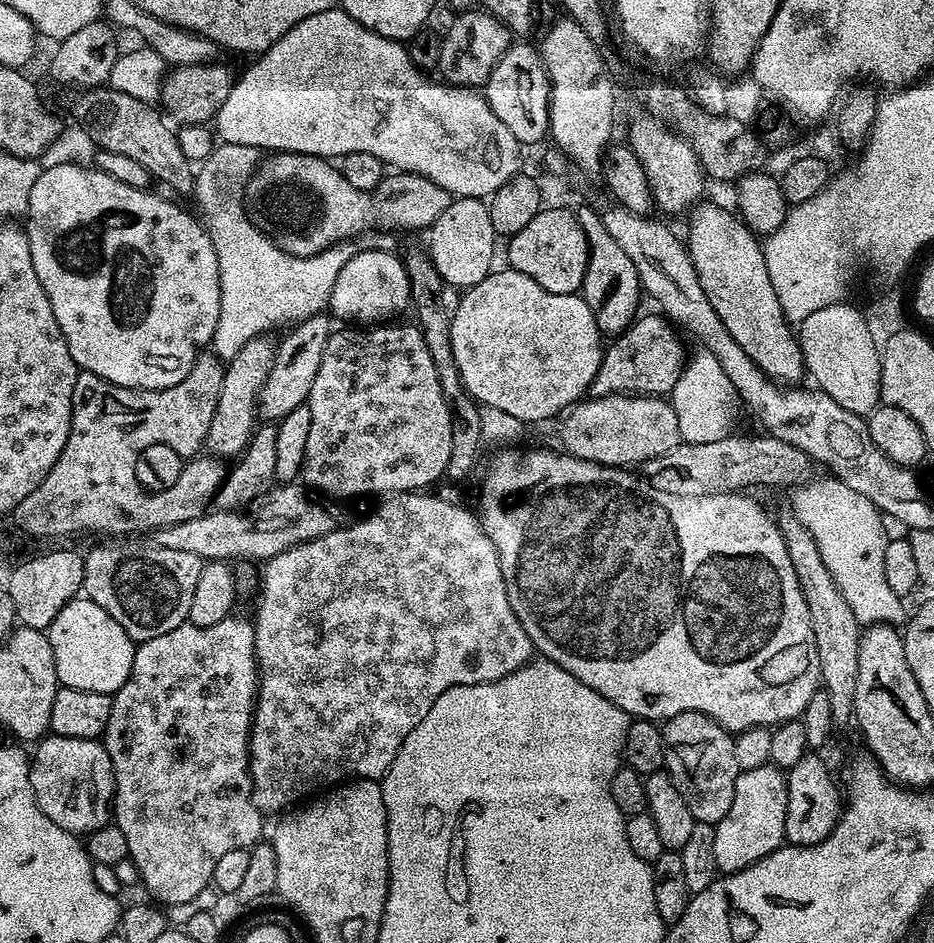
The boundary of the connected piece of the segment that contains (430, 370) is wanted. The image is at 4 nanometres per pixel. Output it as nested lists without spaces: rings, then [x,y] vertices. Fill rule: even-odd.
[[[388,322],[383,326],[340,326],[331,333],[329,340],[326,342],[325,352],[322,354],[321,366],[318,367],[318,374],[314,377],[313,388],[309,392],[306,405],[310,410],[310,432],[306,442],[306,454],[304,455],[304,467],[302,469],[302,480],[305,485],[311,489],[322,488],[326,492],[330,492],[334,496],[368,496],[371,492],[380,492],[379,494],[391,494],[393,492],[415,492],[417,490],[427,489],[428,484],[432,484],[436,479],[443,477],[450,462],[452,450],[452,434],[453,434],[453,409],[450,407],[447,397],[443,394],[442,382],[439,381],[438,370],[435,369],[434,360],[430,356],[430,350],[427,349],[427,344],[424,341],[424,336],[421,329],[415,323],[411,324],[396,324],[400,322]]]

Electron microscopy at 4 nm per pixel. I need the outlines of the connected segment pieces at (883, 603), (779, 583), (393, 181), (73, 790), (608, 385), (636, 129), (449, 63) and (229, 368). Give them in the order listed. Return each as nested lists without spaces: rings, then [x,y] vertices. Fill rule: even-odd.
[[[823,474],[815,480],[809,478],[803,484],[791,489],[791,511],[810,530],[830,578],[842,590],[846,606],[854,610],[854,618],[862,626],[891,624],[900,626],[905,623],[905,601],[886,583],[884,559],[890,533],[884,529],[885,517],[880,509],[866,498],[850,490],[846,482],[837,480],[831,474]]]
[[[516,446],[500,451],[504,450],[493,458],[492,469],[484,480],[478,519],[496,547],[510,606],[531,638],[533,649],[543,659],[553,660],[562,670],[574,674],[578,682],[590,686],[632,718],[663,722],[683,712],[701,712],[714,718],[726,731],[739,734],[748,728],[779,726],[803,717],[810,698],[822,684],[814,626],[780,525],[768,517],[767,510],[760,508],[758,501],[751,500],[748,497],[751,495],[743,491],[708,496],[666,494],[666,490],[650,486],[648,480],[627,467],[583,460],[563,450],[551,452],[548,448],[536,448],[521,460]]]
[[[276,152],[269,155],[253,173],[246,186],[246,197],[256,207],[255,215],[262,221],[263,227],[284,251],[294,256],[318,256],[331,249],[335,240],[368,232],[375,224],[384,228],[427,230],[442,210],[452,204],[452,193],[428,176],[420,176],[416,172],[392,175],[380,183],[377,192],[367,192],[352,186],[335,163],[321,156]]]
[[[48,734],[35,745],[36,753],[30,756],[32,773],[30,782],[40,803],[40,809],[62,830],[77,834],[91,834],[102,827],[111,825],[114,820],[114,801],[116,798],[116,775],[112,769],[112,759],[99,739],[66,738]]]
[[[663,315],[643,316],[615,337],[609,343],[612,345],[604,348],[604,358],[590,389],[592,396],[635,394],[667,397],[671,393],[686,367],[681,333]]]
[[[647,119],[633,122],[627,143],[645,167],[655,207],[664,212],[687,213],[693,206],[701,203],[705,195],[706,173],[700,166],[700,158],[691,144],[684,137],[676,135],[663,120]]]
[[[473,10],[462,12],[457,20],[443,33],[439,75],[449,84],[459,84],[461,88],[479,89],[487,85],[488,76],[507,54],[510,47],[510,33],[503,21],[488,12]]]
[[[271,335],[256,336],[248,344],[244,344],[235,356],[227,361],[224,370],[224,385],[222,394],[218,398],[218,406],[215,408],[214,422],[208,431],[206,448],[214,457],[227,458],[226,456],[239,457],[247,448],[253,432],[258,427],[258,401],[263,384],[274,366],[276,348]]]

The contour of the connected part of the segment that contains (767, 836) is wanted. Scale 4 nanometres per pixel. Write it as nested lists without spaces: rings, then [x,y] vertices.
[[[769,762],[754,770],[741,771],[734,786],[734,802],[726,818],[714,826],[714,858],[721,873],[742,870],[782,847],[785,843],[787,801],[788,777],[775,764]]]

